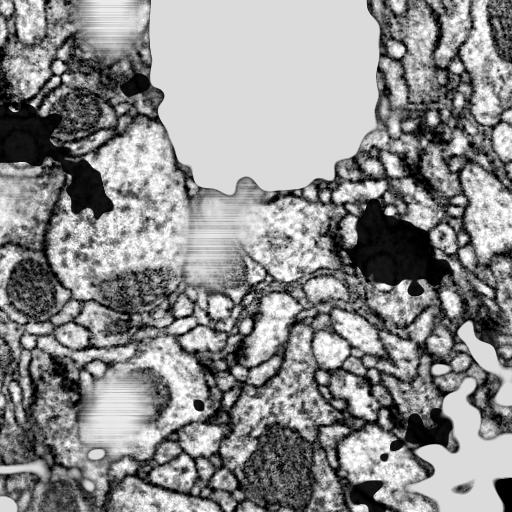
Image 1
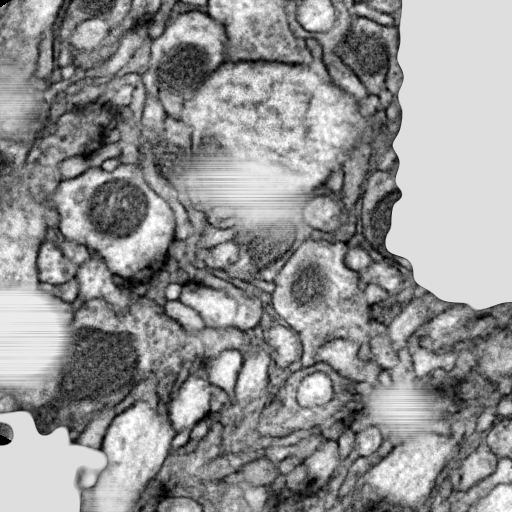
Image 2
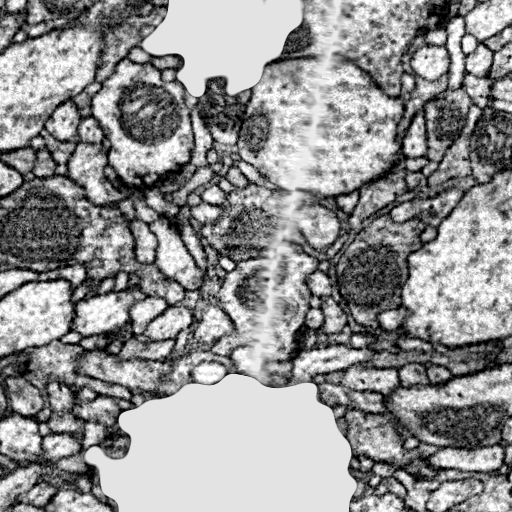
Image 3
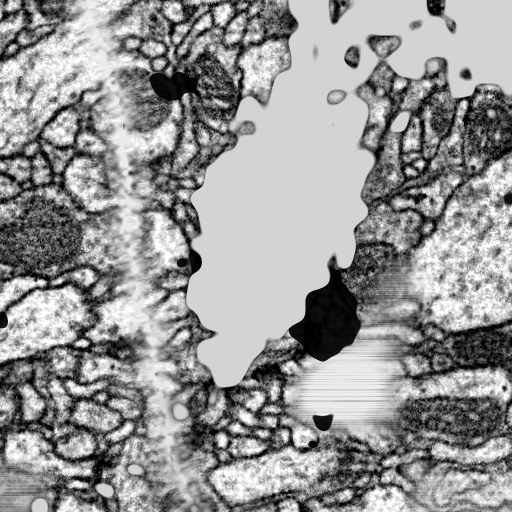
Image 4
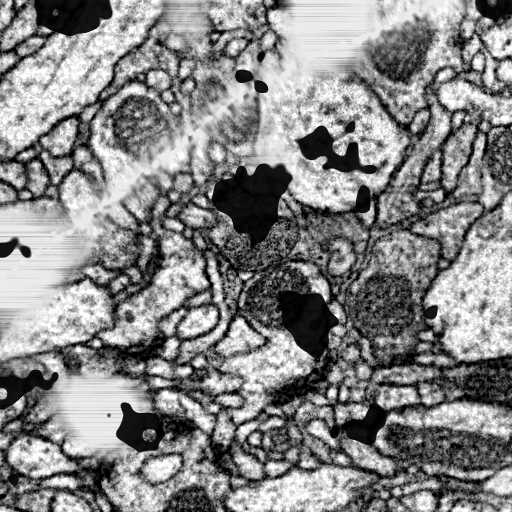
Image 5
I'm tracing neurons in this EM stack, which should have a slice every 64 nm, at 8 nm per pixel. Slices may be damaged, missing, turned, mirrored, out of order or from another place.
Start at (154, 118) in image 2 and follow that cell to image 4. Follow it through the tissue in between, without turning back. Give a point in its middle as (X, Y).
(235, 31)

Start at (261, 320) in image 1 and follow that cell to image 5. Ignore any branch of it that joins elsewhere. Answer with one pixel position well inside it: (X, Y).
(182, 274)

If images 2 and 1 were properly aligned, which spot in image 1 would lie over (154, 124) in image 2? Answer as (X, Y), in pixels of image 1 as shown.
(75, 335)

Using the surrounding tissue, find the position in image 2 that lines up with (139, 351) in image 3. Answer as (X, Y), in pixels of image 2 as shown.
(246, 408)

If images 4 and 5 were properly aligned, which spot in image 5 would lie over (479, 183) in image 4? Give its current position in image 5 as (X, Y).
(497, 216)

